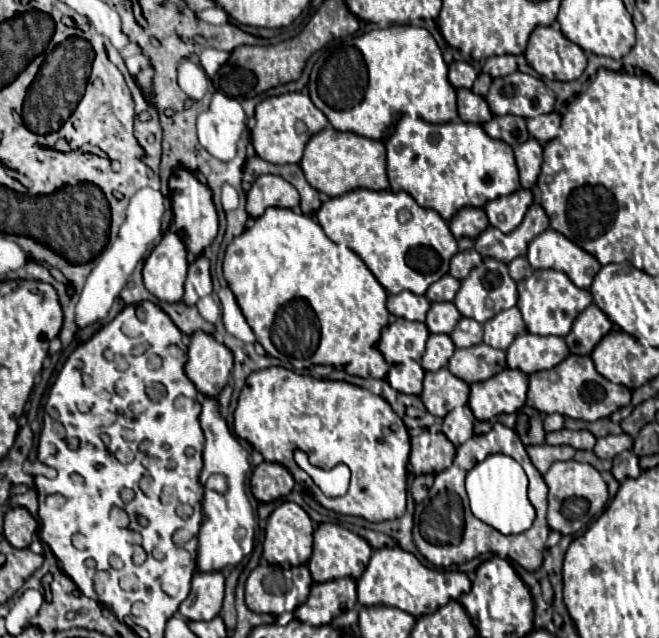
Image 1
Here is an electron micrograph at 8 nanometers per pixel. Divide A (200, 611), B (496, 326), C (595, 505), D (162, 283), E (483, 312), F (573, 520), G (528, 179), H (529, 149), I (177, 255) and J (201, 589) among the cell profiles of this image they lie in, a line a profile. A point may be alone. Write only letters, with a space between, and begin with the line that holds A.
A J
B
C F
D I
E
G H

